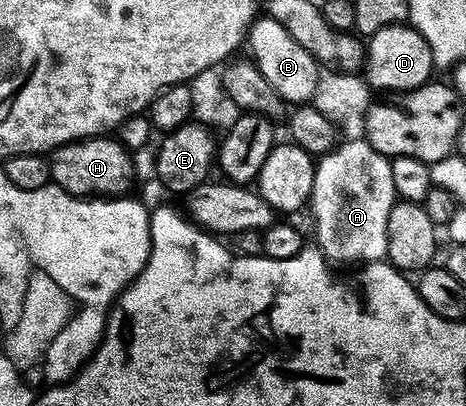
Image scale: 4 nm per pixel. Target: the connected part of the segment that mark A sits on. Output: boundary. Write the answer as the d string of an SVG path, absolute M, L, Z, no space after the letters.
M365 138L343 140L317 160L308 209L315 217L315 244L327 260L370 265L385 258L388 214L398 197L390 162Z

